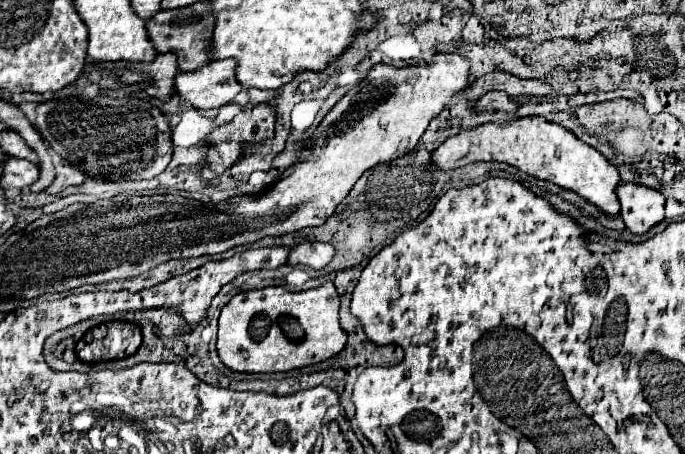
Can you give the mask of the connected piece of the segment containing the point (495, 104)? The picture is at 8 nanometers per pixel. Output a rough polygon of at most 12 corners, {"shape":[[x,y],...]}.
{"shape":[[489,91],[475,101],[475,111],[515,111],[503,91]]}

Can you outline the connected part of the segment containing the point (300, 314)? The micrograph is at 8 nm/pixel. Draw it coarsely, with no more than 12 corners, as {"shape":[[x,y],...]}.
{"shape":[[329,281],[237,293],[219,315],[231,371],[279,373],[347,343]]}

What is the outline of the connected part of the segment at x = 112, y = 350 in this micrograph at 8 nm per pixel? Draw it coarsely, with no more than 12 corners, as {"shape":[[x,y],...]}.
{"shape":[[109,321],[75,345],[85,363],[123,359],[141,345],[141,329]]}

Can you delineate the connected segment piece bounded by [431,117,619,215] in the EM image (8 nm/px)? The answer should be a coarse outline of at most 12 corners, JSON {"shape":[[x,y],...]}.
{"shape":[[543,117],[479,125],[431,151],[439,171],[501,161],[619,213],[615,165]]}

